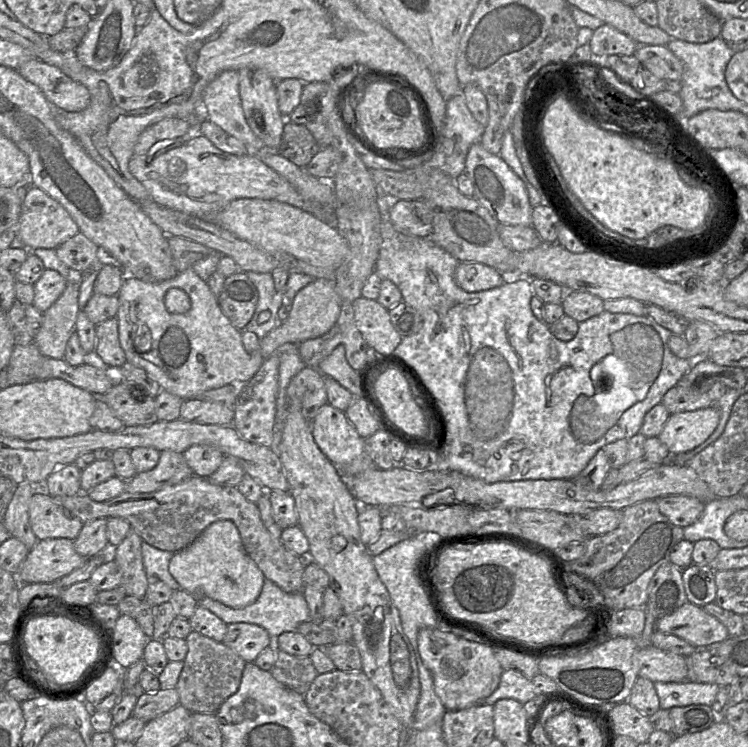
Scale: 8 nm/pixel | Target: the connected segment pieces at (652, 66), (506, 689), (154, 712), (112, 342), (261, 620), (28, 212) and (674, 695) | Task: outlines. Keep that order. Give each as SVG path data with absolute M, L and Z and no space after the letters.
M639 45L633 55L659 79L681 81L684 64L666 45Z
M504 670L496 690L481 703L493 705L500 699L511 698L522 704L540 695L532 680L514 670Z
M176 687L144 692L137 700L132 716L148 722L180 704Z
M116 317L96 325L96 347L91 357L102 360L112 369L119 369L127 362L119 341Z
M267 579L264 581L258 599L253 604L243 608L231 608L208 597L200 597L197 599L198 605L210 610L227 625L238 622L256 624L266 629L274 640L284 632L297 631L301 623L310 620L310 611L303 592L287 593Z
M36 186L29 187L28 193L22 202L21 215L16 227L16 236L22 240L25 249L56 249L78 232L79 228L76 222L61 204L42 189Z
M694 681L655 682L654 686L659 697L660 708L665 710L692 704L711 706L720 689L717 684Z

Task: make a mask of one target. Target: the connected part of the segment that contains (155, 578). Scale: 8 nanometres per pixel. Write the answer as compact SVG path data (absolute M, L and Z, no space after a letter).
M142 542L143 564L149 583L163 581L173 591L181 589L180 584L169 572L169 564L174 554Z

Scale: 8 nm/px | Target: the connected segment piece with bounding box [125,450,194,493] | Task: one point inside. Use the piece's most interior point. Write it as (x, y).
(172, 468)

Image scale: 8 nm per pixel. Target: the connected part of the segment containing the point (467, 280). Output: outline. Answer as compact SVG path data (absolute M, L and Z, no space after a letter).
M459 262L454 272L456 284L466 292L479 292L502 285L505 277L497 269L478 262Z

